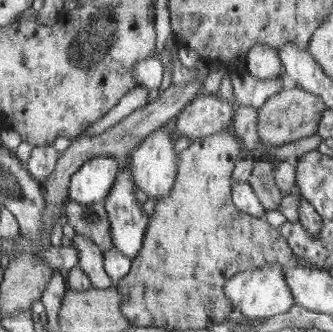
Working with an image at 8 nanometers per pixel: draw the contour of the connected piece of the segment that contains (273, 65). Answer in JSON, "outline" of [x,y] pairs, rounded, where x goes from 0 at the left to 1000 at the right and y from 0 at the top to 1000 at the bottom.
{"outline":[[[766,133],[742,172],[742,214],[769,235],[823,238],[853,217],[838,151],[808,133]]]}

